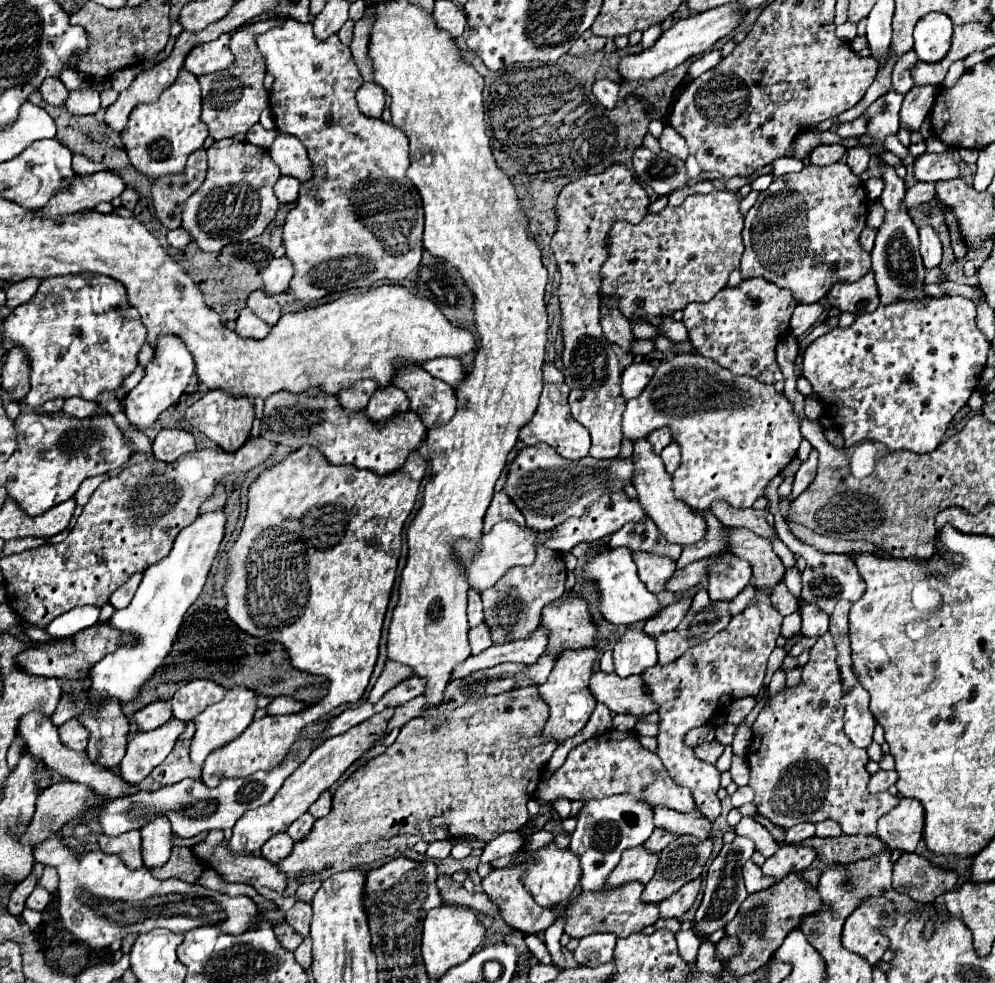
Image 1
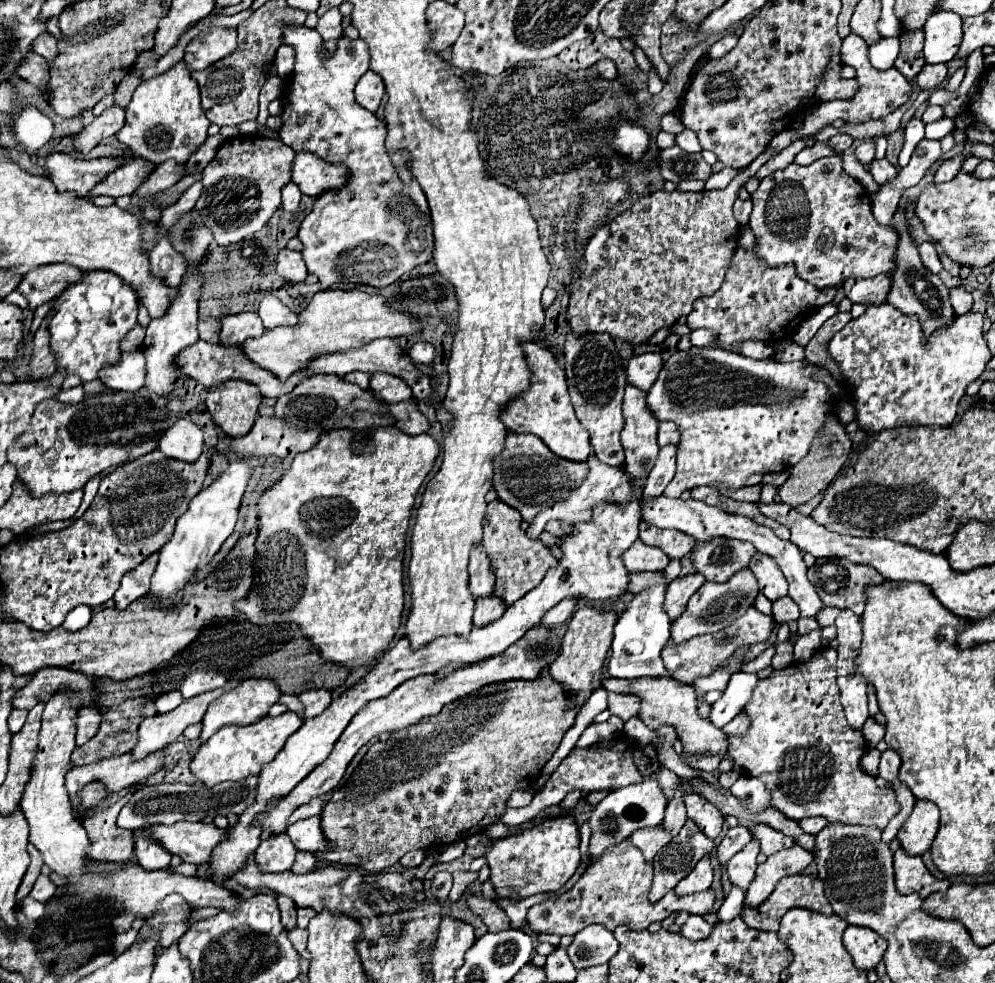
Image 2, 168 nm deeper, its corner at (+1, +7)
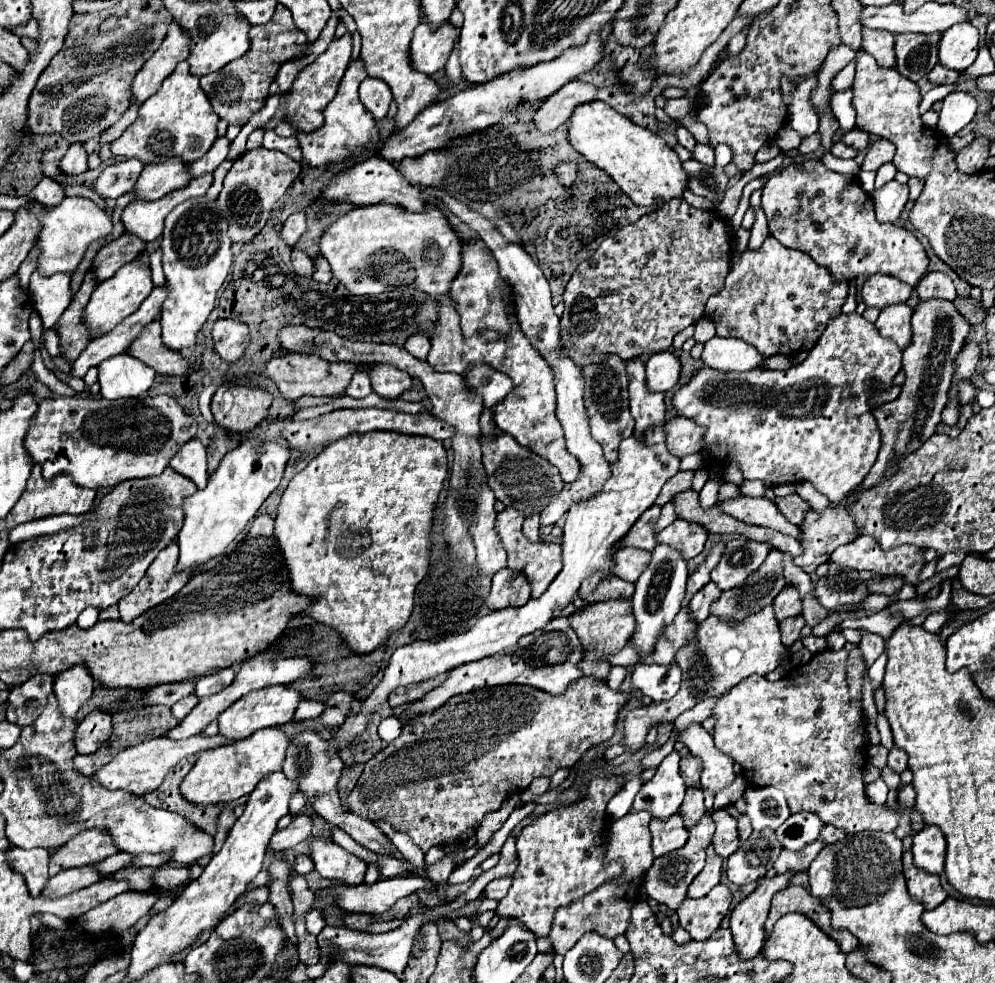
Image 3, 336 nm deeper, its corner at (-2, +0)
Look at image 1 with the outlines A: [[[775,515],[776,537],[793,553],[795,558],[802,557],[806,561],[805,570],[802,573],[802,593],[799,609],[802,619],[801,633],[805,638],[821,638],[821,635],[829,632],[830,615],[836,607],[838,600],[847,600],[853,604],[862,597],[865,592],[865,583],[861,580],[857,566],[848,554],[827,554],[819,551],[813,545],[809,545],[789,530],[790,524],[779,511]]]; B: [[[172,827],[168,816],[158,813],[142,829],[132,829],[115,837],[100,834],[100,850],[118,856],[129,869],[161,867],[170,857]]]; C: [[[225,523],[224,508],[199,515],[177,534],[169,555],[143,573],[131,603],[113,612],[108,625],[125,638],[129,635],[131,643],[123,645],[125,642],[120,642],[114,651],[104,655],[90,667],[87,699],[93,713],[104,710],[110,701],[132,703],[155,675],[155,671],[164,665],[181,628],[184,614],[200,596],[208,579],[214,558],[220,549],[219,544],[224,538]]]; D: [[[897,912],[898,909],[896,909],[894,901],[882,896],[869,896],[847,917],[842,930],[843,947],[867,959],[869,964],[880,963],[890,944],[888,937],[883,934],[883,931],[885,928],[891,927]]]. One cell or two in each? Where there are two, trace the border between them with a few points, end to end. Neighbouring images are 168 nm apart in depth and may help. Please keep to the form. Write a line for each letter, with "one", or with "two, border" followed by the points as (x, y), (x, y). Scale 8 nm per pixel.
A: two, border (801, 600), (818, 606), (829, 616)
B: two, border (140, 829), (141, 854), (145, 866)
C: one
D: one

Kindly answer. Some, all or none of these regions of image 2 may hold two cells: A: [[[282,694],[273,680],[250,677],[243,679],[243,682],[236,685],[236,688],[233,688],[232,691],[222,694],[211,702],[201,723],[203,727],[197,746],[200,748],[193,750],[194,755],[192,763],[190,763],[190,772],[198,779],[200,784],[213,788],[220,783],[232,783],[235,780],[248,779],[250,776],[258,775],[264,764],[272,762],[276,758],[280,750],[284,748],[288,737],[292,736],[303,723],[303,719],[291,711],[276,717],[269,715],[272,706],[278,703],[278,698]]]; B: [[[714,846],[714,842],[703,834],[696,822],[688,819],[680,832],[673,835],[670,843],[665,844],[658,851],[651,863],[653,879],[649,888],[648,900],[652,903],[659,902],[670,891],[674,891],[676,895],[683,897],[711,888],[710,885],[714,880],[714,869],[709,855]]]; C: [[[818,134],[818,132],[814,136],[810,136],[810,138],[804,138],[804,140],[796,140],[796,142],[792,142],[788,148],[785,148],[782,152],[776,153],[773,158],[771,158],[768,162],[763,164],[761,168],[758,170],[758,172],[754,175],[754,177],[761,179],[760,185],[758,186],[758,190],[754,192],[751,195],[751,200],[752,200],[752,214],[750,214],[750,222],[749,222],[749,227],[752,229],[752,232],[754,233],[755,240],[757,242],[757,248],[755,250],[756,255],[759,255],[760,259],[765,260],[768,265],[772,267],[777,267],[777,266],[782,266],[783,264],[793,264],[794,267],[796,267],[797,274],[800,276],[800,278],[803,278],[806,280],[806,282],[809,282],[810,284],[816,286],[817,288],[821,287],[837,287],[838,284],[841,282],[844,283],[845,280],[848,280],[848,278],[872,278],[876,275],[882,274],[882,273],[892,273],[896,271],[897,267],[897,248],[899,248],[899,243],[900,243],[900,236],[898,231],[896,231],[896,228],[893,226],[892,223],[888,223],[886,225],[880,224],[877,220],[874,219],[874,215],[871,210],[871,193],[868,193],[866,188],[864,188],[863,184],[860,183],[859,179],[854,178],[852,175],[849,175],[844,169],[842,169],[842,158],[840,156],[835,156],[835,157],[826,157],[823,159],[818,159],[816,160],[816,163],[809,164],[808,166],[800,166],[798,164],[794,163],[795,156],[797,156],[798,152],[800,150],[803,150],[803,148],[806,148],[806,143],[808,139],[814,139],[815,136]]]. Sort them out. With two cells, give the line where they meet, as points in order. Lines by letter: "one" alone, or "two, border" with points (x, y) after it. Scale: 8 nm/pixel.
A: two, border (269, 715), (246, 725), (222, 726), (198, 744)
B: two, border (708, 855), (704, 855), (695, 864), (673, 888), (674, 890)
C: two, border (793, 163), (790, 163), (783, 169), (774, 170), (761, 180)

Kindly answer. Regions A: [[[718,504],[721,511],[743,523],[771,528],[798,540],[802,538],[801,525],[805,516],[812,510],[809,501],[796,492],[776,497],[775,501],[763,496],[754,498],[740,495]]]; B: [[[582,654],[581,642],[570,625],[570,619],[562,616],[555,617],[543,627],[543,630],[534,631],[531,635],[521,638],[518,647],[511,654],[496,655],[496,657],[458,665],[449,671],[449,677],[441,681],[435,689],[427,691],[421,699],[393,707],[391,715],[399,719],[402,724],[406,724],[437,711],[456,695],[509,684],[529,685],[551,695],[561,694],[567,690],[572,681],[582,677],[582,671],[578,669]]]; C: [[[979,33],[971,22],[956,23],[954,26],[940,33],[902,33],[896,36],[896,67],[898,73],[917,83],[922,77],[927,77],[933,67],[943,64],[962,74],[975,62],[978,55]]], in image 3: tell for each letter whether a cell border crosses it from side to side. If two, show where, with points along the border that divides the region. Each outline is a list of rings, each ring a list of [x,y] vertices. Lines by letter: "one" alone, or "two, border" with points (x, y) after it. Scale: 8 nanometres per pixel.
A: two, border (774, 501), (775, 506), (788, 521), (800, 526)
B: one
C: two, border (941, 32), (937, 44), (938, 63)

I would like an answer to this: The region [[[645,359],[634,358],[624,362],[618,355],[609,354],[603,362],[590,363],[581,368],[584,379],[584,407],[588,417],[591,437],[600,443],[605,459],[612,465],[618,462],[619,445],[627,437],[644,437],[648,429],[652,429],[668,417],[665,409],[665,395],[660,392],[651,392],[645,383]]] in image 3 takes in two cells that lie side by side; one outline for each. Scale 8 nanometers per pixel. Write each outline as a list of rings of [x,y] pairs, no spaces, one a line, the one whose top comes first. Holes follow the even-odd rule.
[[[609,354],[604,358],[603,362],[590,363],[583,366],[581,373],[584,379],[584,407],[588,417],[591,437],[593,437],[594,441],[600,443],[605,459],[611,466],[616,465],[618,462],[619,445],[623,439],[633,436],[635,426],[635,421],[627,404],[629,377],[627,376],[626,362],[621,360],[618,355]]]
[[[634,358],[626,361],[629,377],[627,404],[635,421],[633,436],[644,437],[648,429],[652,429],[668,417],[665,409],[665,395],[651,392],[645,383],[645,359]]]

